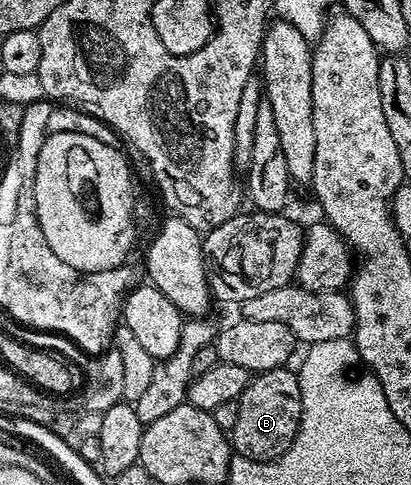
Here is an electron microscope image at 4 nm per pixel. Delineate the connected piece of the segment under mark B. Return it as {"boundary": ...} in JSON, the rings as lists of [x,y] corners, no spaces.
{"boundary":[[[291,367],[275,368],[253,375],[246,390],[240,395],[238,418],[230,431],[230,443],[235,455],[251,460],[277,460],[300,433],[302,418],[302,390],[300,377]]]}

